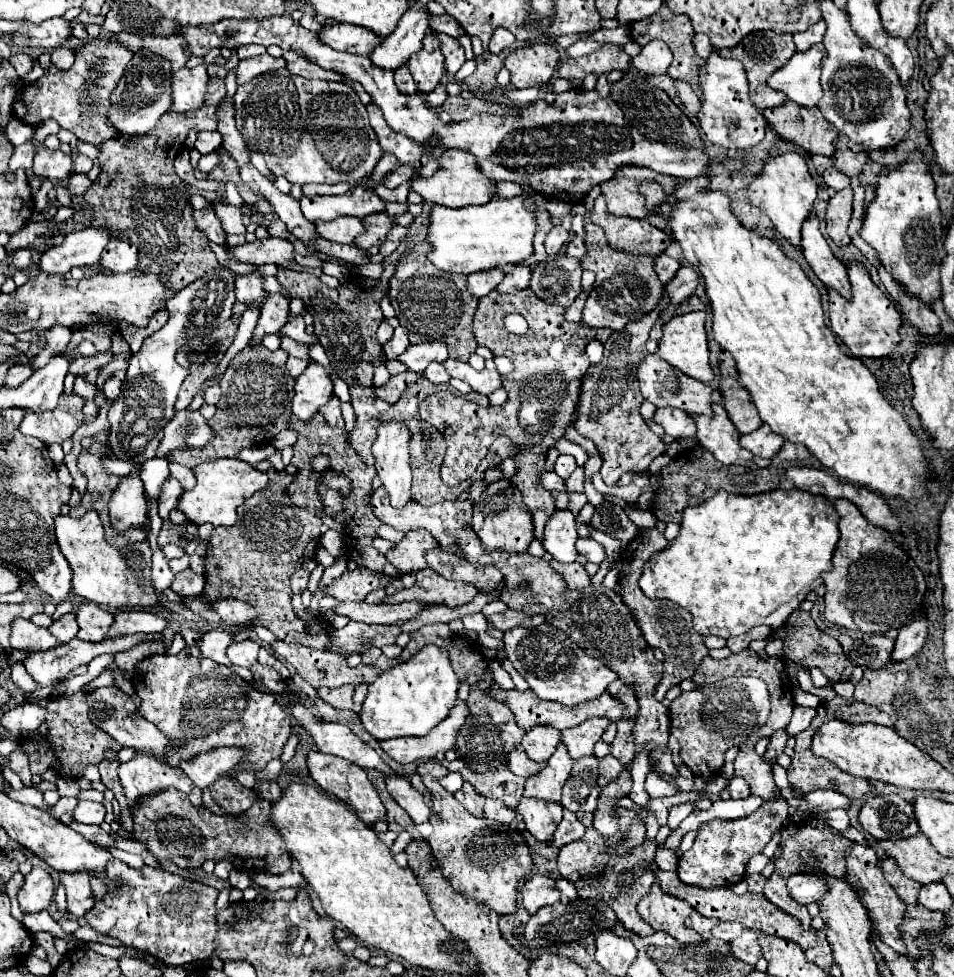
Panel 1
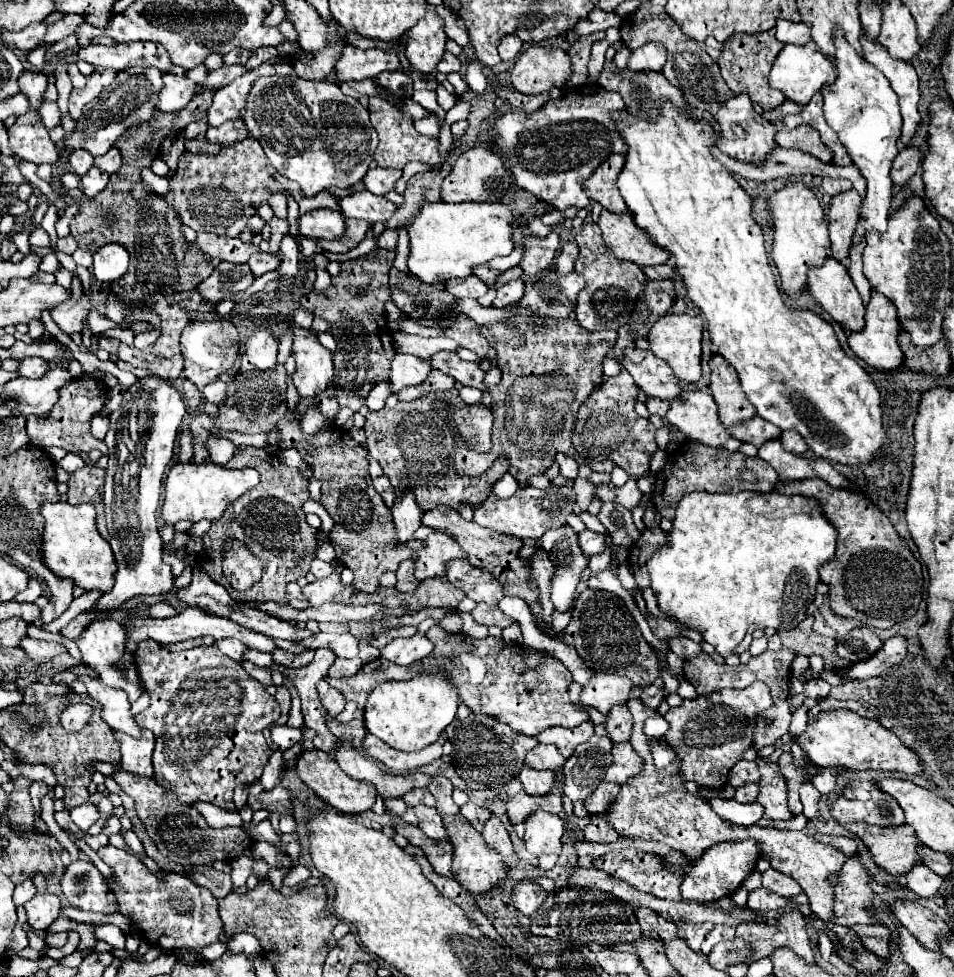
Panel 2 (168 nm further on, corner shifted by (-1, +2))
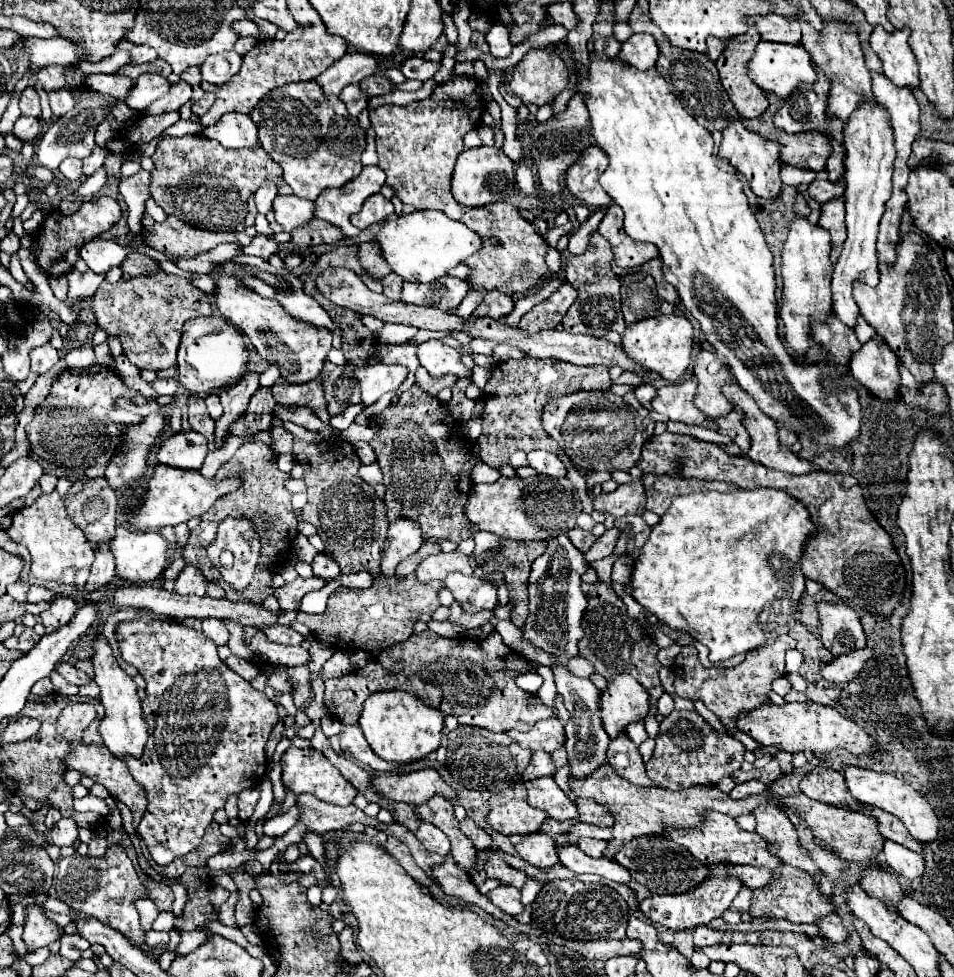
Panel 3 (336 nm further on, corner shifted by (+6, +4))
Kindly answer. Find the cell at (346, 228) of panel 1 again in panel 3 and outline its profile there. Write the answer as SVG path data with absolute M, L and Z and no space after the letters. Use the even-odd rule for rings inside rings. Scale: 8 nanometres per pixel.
M295 195L275 197L273 209L275 209L277 223L287 233L293 233L295 229L305 227L315 217L315 203L307 199L299 199Z

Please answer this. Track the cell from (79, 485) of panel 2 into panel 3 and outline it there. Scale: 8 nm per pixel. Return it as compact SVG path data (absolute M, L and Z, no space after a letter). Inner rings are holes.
M103 477L89 479L77 495L65 497L65 507L71 515L71 519L75 521L75 525L79 525L83 529L85 537L91 543L101 543L101 541L113 539L115 521L117 521L117 495L115 495L115 491L111 491L111 487L107 485L107 481Z

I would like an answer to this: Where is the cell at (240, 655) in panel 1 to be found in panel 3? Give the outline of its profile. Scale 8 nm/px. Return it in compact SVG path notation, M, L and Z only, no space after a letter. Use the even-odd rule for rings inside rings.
M205 619L203 621L203 635L209 637L211 641L215 641L215 645L227 645L227 639L229 639L229 631L227 627L223 625L223 621L219 619Z

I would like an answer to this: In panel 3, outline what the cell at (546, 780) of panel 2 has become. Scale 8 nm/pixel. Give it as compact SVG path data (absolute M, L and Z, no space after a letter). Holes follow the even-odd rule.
M537 777L531 781L523 781L527 789L527 803L539 807L549 813L553 819L577 819L577 807L569 801L569 797L557 787L553 777Z

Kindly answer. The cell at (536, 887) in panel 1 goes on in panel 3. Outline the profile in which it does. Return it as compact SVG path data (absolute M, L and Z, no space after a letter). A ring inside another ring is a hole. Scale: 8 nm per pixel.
M501 885L501 887L493 889L493 891L489 891L487 897L489 897L489 901L493 905L497 905L501 911L505 911L505 913L509 913L513 917L521 915L523 909L525 909L521 905L521 891L515 889L513 885Z

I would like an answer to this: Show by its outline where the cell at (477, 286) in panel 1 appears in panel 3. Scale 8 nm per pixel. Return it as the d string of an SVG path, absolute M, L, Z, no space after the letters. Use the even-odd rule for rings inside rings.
M441 277L431 283L403 283L403 303L431 305L443 311L459 307L471 291L471 283L459 277Z

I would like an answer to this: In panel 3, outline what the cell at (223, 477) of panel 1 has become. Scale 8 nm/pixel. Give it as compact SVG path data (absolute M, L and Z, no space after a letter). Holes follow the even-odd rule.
M157 465L151 479L145 505L135 513L127 515L127 521L139 531L159 531L165 525L179 525L187 523L191 517L203 515L219 497L235 493L239 485L243 485L241 477L225 477L225 479L207 479L199 471L189 469L175 469L169 465Z

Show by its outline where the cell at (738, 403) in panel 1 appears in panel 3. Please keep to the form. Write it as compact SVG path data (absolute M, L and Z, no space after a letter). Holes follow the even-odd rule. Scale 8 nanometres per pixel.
M701 351L695 357L695 377L699 379L697 395L695 395L695 405L701 409L707 417L717 419L721 415L727 415L735 409L727 397L723 397L723 385L727 381L733 381L731 369L721 361L719 355L711 351Z

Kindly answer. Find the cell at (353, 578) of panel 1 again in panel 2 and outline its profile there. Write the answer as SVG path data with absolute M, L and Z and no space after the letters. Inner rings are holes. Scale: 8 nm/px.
M328 575L326 579L318 579L314 583L308 583L302 589L302 595L312 607L320 607L322 603L350 603L350 595L354 593L354 587L344 587L340 583L340 575Z

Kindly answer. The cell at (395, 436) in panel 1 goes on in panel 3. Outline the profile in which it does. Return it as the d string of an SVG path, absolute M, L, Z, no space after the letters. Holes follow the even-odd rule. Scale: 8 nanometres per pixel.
M407 517L391 521L385 539L385 557L381 563L381 573L385 576L395 575L397 563L413 555L421 545L423 537L417 521Z

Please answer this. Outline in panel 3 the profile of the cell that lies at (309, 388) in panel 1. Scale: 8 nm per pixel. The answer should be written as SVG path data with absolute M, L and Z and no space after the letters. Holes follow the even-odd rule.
M217 267L211 271L217 285L217 307L219 313L237 325L253 343L263 359L277 365L281 377L291 383L307 383L319 377L323 371L327 353L331 349L331 335L325 327L315 327L303 321L293 319L277 301L265 299L243 287L233 277L217 277Z

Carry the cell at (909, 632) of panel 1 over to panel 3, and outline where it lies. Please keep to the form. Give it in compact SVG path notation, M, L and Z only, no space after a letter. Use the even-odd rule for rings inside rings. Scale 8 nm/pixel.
M869 647L851 651L847 655L835 657L829 665L823 665L821 675L831 683L849 683L861 673L861 669L867 665L869 659L873 659L873 649Z

